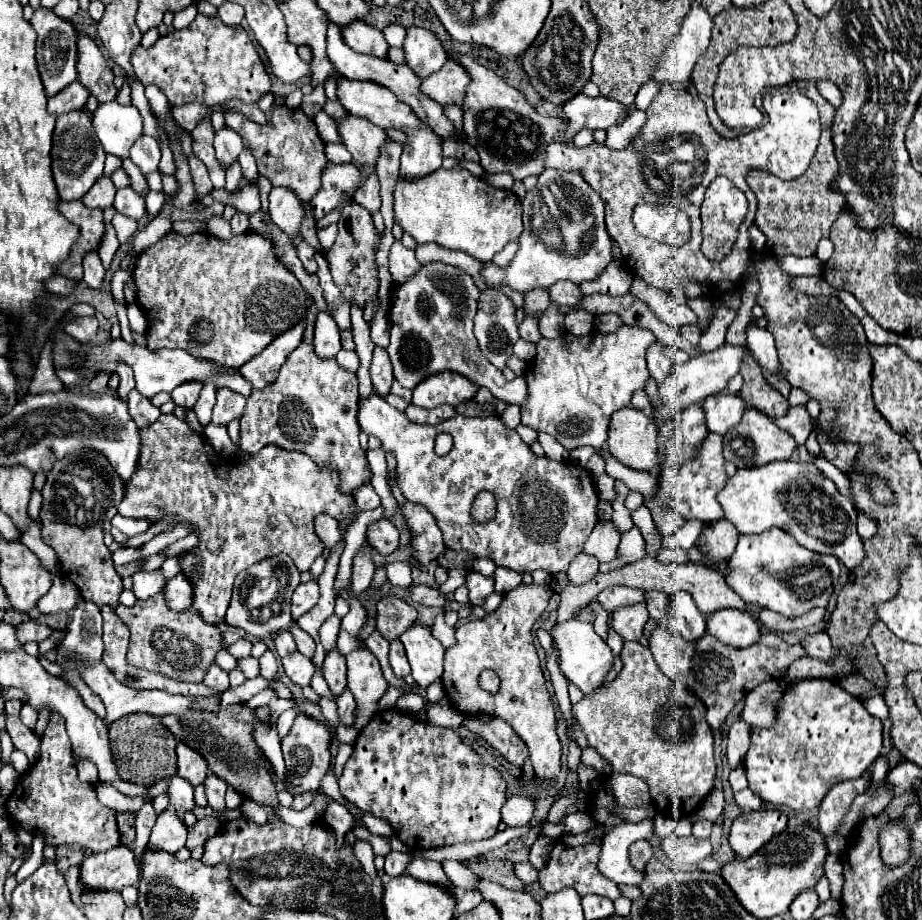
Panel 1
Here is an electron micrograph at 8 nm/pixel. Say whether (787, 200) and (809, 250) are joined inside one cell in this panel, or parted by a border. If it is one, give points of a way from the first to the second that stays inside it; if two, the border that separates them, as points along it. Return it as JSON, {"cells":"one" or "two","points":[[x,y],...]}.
{"cells":"one","points":[[803,231]]}

